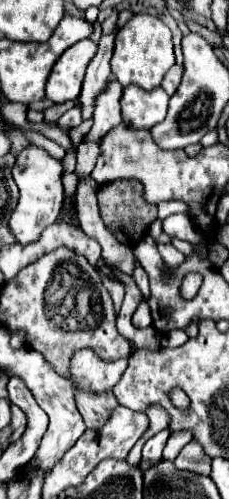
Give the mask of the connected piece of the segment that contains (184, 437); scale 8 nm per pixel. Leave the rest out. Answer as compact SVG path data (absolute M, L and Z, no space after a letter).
M181 430L181 432L173 432L165 444L163 450L163 460L175 460L179 450L193 438L193 434L189 430Z

